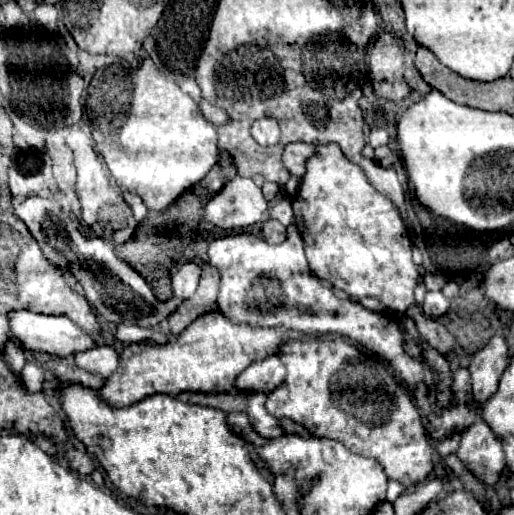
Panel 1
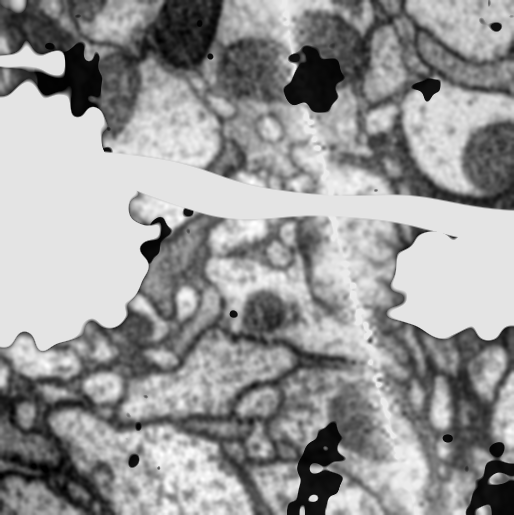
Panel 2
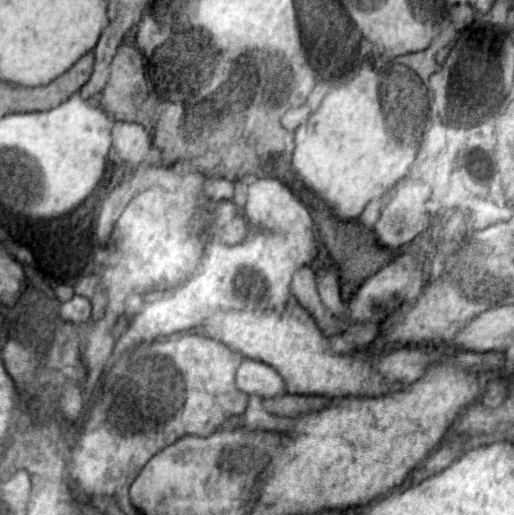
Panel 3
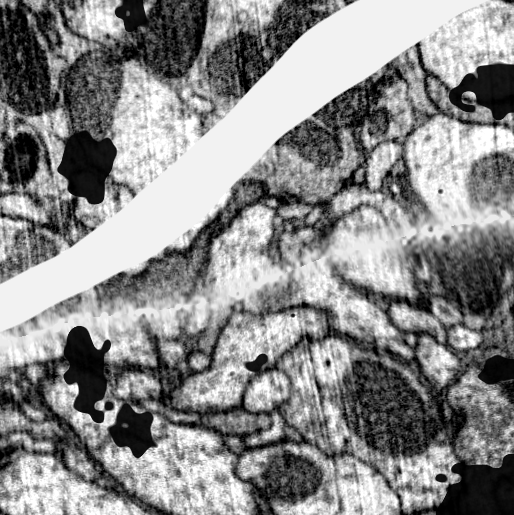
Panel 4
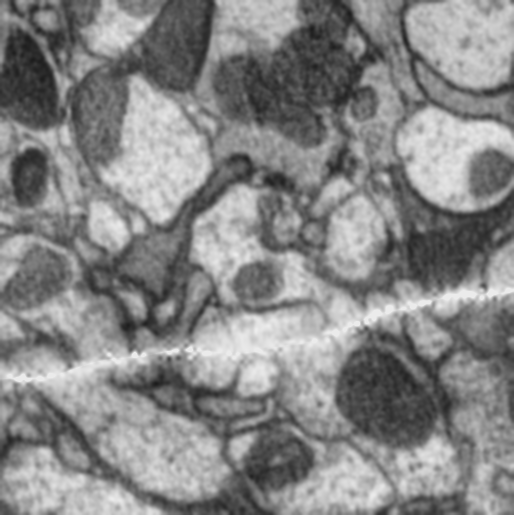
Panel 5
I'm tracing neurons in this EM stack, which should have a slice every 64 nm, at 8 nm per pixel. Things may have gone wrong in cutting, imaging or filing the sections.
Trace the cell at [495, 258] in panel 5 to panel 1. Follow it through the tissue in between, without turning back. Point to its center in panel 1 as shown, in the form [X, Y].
[510, 283]

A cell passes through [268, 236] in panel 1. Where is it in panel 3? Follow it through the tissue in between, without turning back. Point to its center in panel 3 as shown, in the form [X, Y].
[235, 231]

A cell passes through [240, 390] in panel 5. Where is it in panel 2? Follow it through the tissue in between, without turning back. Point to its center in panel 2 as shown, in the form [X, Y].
[263, 402]

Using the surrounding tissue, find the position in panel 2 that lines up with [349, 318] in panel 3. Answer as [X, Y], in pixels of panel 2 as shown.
[166, 335]

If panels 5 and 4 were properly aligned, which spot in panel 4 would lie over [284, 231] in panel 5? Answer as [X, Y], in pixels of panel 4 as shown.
[295, 245]

